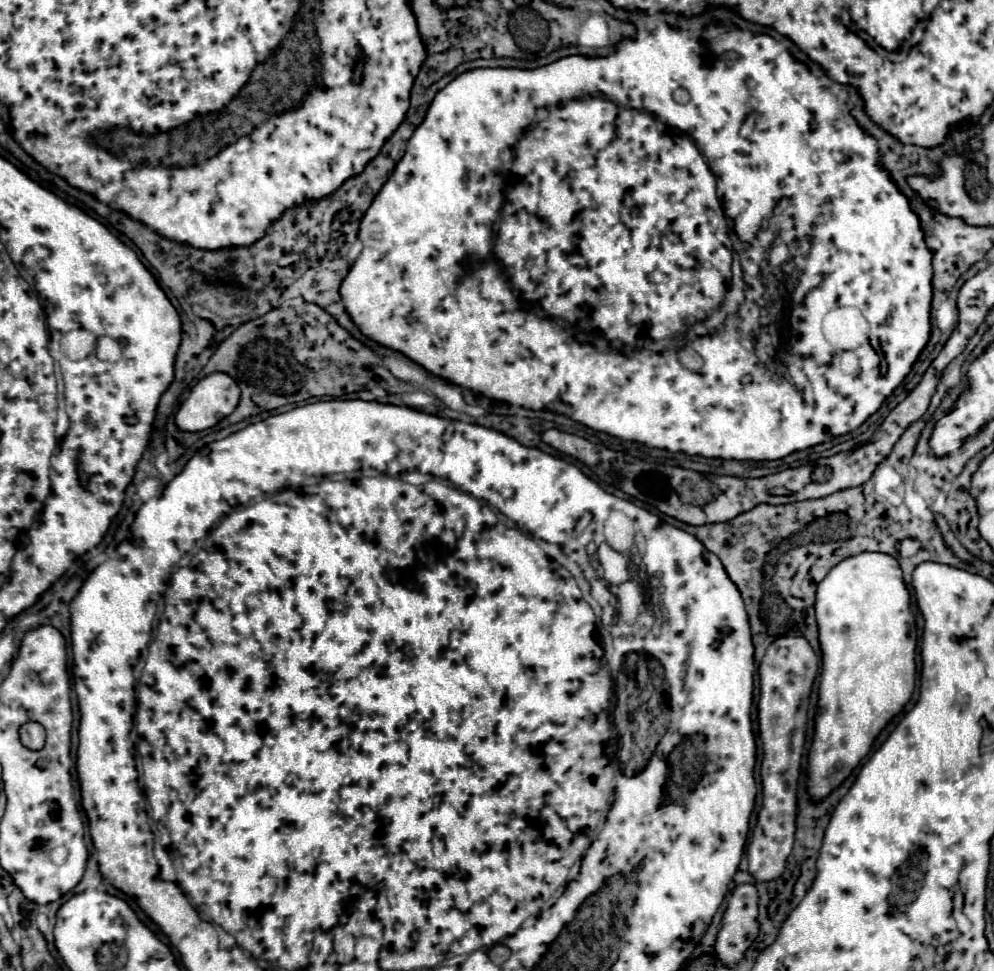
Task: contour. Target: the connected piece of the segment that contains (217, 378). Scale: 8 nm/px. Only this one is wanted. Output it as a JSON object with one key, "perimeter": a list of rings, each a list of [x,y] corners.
{"perimeter":[[[212,373],[200,379],[176,413],[182,431],[204,431],[228,417],[240,399],[240,387],[226,373]]]}

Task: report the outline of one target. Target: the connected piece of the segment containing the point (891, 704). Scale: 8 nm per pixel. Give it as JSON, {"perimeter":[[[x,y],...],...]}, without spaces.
{"perimeter":[[[860,553],[840,561],[818,583],[816,621],[820,635],[822,669],[818,689],[818,713],[812,747],[808,751],[806,785],[810,797],[820,801],[828,797],[868,755],[874,739],[886,723],[898,715],[910,701],[916,679],[916,627],[910,613],[910,591],[904,585],[900,565],[884,553]]]}

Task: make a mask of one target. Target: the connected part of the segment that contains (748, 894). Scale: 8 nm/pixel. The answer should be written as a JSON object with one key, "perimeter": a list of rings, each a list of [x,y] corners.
{"perimeter":[[[738,885],[720,923],[716,949],[748,949],[758,931],[758,891],[754,885]]]}

